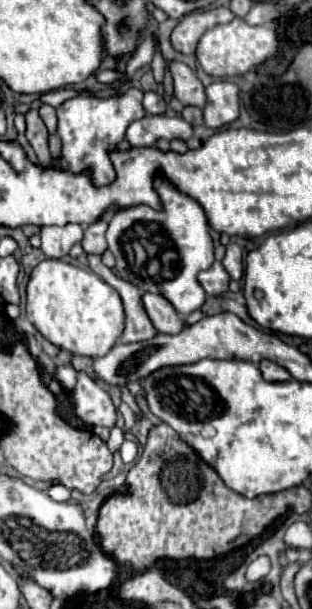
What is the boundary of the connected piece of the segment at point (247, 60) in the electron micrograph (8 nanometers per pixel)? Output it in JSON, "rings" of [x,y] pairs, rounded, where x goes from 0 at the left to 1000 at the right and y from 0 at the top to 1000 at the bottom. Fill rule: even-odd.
{"rings":[[[753,28],[747,34],[721,41],[696,41],[670,48],[631,77],[631,100],[644,113],[676,126],[747,126],[779,123],[811,110],[830,110],[869,94],[888,94],[894,87],[894,64],[881,48],[856,48],[843,41],[792,41],[772,28]],[[837,44],[837,48],[830,48]]]}

